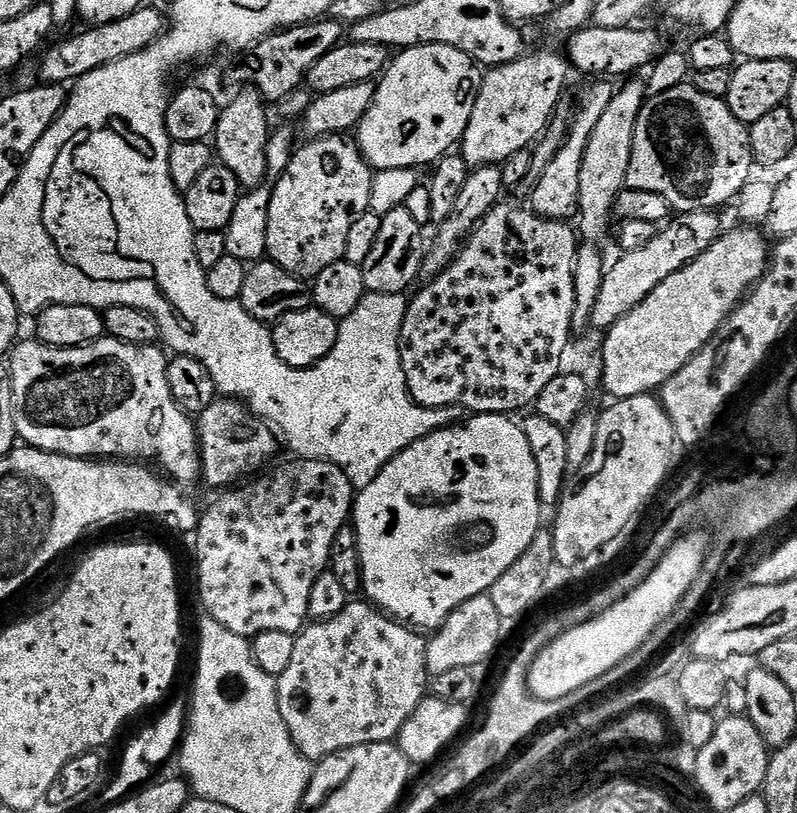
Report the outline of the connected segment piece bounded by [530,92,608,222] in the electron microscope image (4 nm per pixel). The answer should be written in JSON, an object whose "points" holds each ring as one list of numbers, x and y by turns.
{"points":[[588,92,580,100,576,113,570,116,568,133,564,136,560,149,541,176,535,177,532,188,532,201,530,207,534,214,547,220,571,221,580,211,578,206,578,178,582,174,582,158,586,154,586,142,590,142,590,134,602,118,603,111,608,105,608,96,595,96]]}

